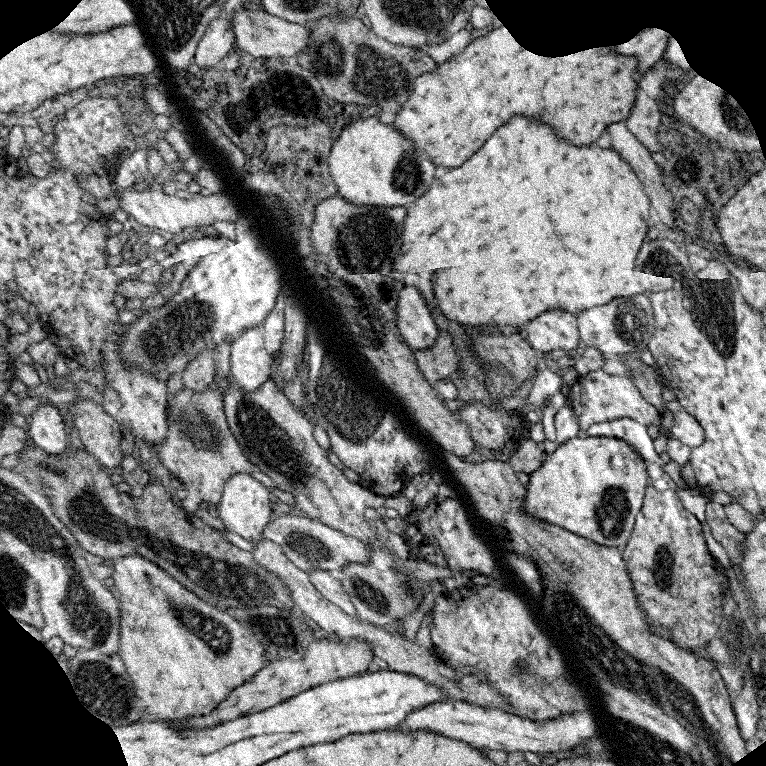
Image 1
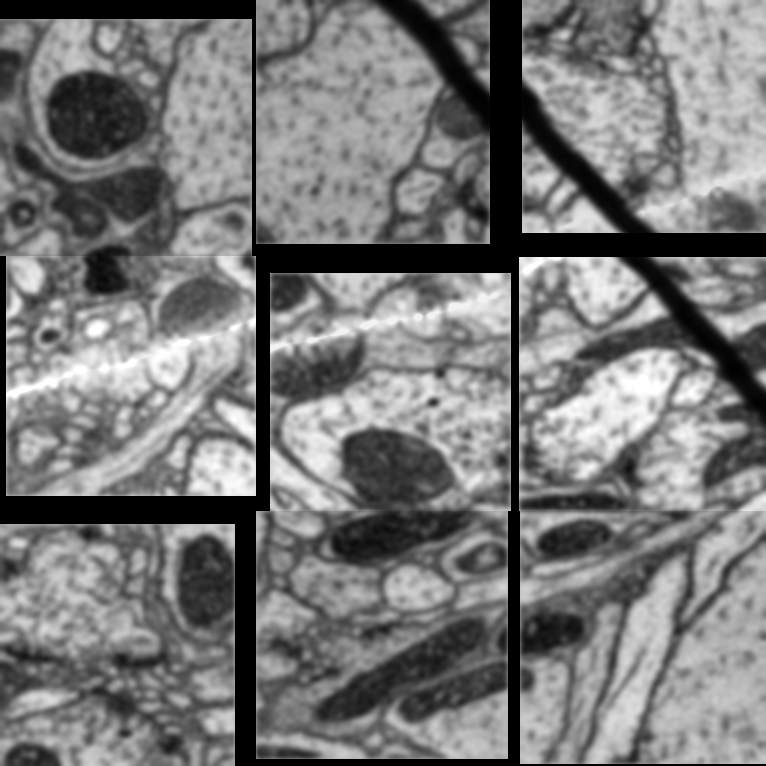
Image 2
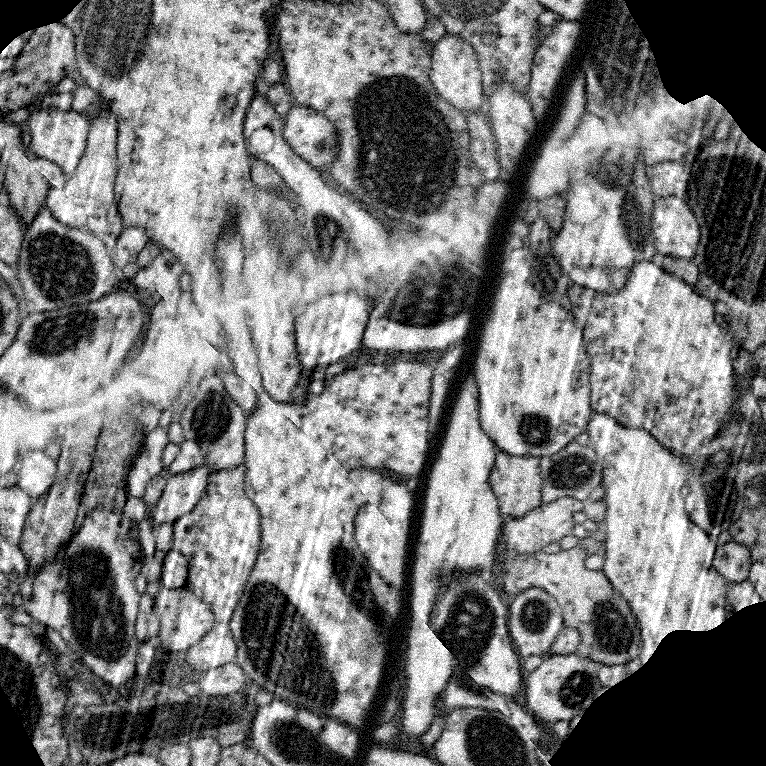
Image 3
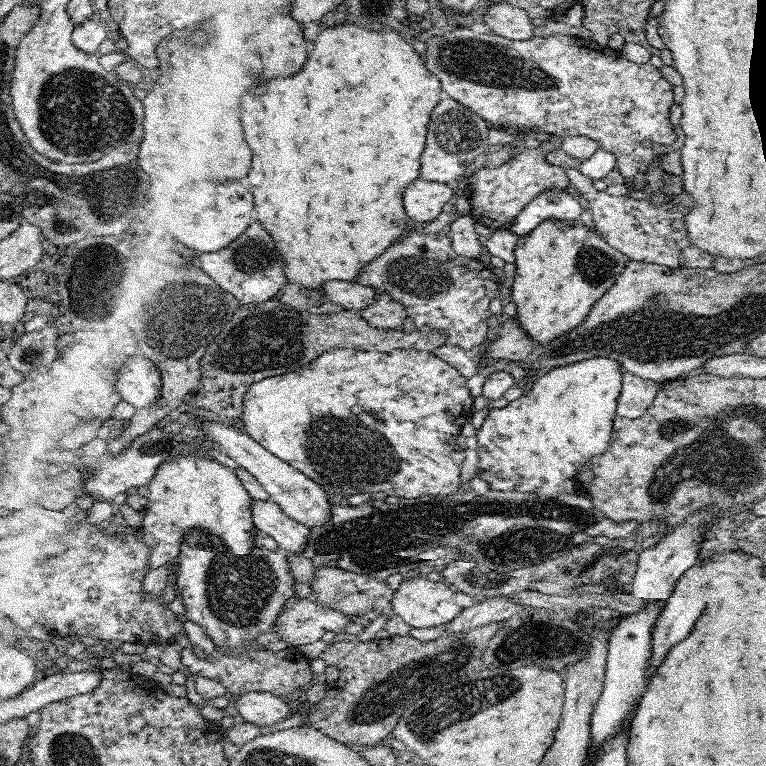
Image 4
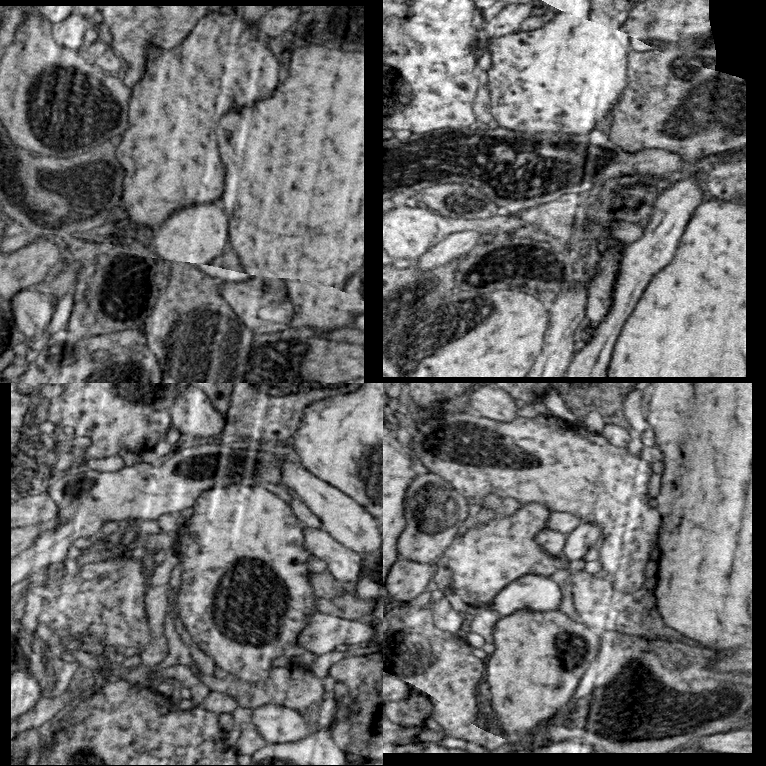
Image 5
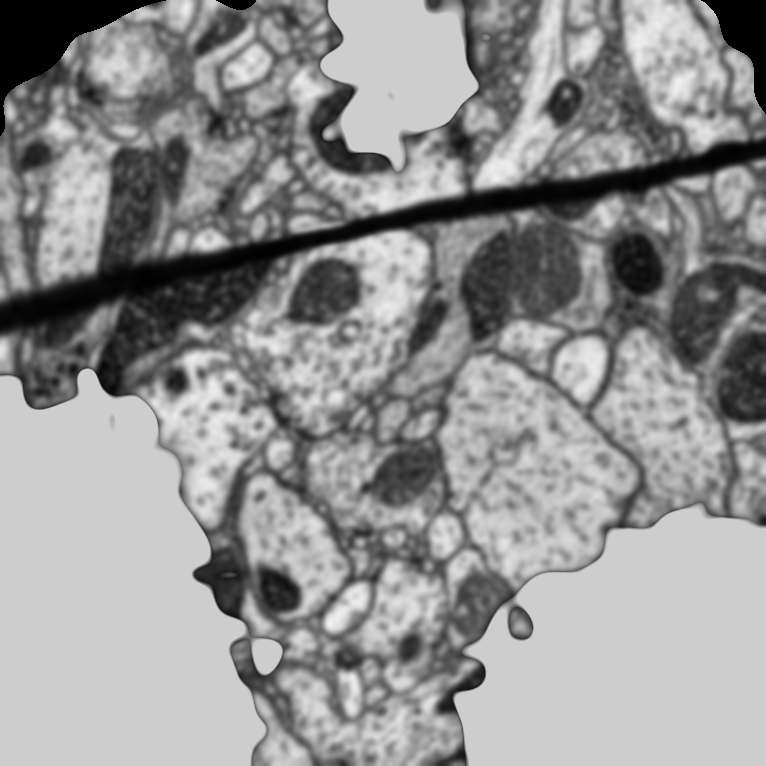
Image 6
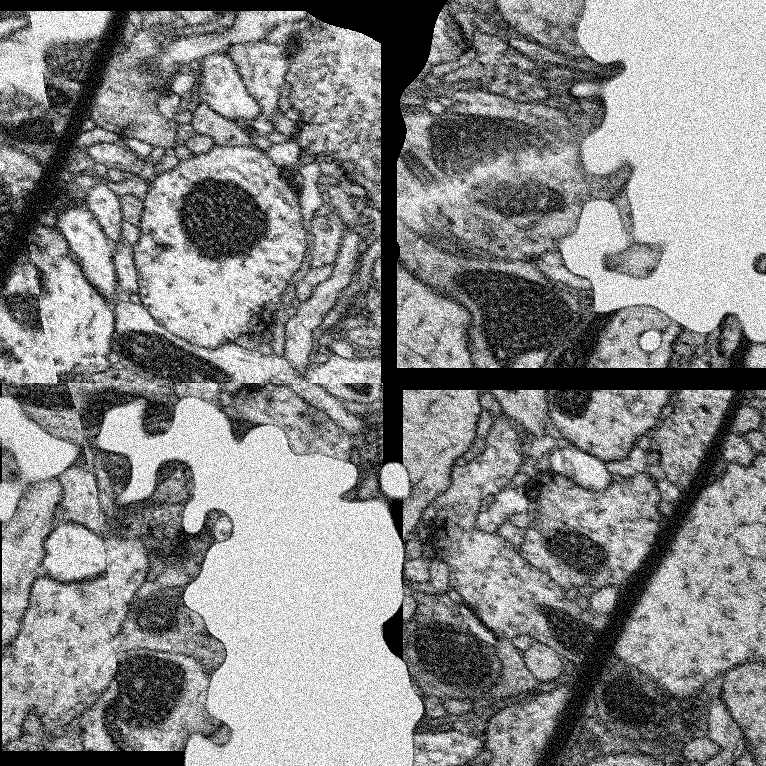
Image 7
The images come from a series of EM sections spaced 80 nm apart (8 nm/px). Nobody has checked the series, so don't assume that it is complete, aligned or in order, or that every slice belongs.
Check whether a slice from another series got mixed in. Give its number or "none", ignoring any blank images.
3

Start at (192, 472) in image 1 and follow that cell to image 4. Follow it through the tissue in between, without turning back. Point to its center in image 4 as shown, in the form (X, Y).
(351, 593)

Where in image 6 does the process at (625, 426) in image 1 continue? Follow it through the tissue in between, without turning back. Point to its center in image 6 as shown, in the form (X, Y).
(345, 611)

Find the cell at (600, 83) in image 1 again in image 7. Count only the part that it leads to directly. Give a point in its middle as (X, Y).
(76, 638)

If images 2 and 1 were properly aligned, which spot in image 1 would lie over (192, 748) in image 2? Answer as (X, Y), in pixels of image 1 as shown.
(14, 433)

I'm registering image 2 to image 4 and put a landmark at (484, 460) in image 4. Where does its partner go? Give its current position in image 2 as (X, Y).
(533, 457)

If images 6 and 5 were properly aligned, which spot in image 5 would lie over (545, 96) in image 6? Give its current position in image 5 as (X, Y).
(85, 511)

